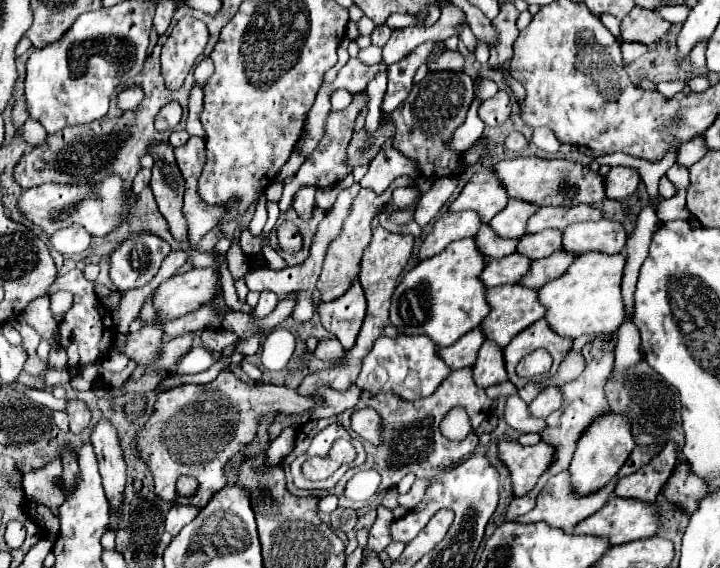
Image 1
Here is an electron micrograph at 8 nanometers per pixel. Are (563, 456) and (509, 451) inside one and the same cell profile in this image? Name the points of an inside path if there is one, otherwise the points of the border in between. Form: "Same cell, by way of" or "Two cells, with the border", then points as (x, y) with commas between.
Two cells, with the border (529, 493), (533, 490), (533, 487), (537, 486), (541, 475), (544, 475), (545, 471), (549, 470), (550, 464), (553, 463), (553, 446), (541, 441)

